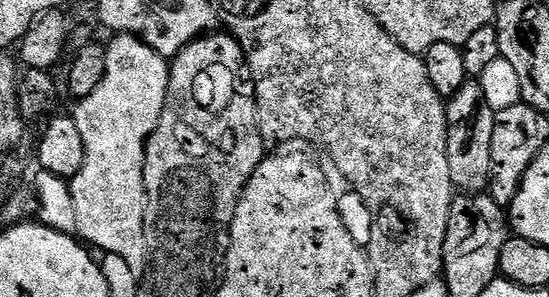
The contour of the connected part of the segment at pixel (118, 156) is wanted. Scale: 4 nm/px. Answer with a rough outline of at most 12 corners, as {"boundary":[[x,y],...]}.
{"boundary":[[138,36],[106,45],[74,105],[69,185],[92,249],[148,262],[147,139],[171,69]]}

